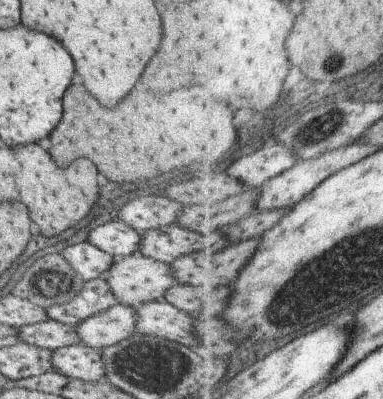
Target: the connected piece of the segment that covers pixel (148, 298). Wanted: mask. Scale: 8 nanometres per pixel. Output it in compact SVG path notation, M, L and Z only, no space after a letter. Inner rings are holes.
M139 252L116 258L106 272L105 278L119 302L135 309L143 304L162 300L168 288L178 284L173 275L173 268L169 264L148 258Z

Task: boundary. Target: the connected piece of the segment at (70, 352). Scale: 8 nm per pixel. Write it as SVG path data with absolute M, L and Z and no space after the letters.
M82 344L53 351L53 367L70 379L80 379L84 382L95 383L106 378L100 350Z

